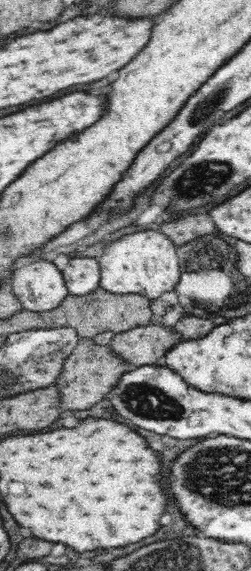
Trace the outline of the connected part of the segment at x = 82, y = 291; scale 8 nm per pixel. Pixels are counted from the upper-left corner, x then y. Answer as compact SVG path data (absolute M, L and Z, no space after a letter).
M70 258L62 270L70 294L81 297L87 294L92 295L93 291L100 289L101 269L96 259Z

